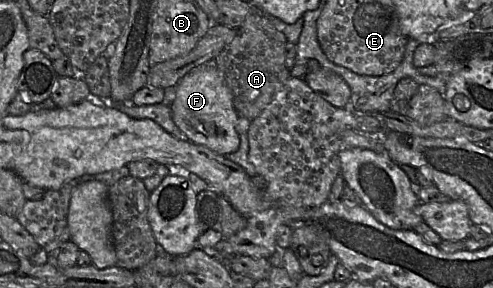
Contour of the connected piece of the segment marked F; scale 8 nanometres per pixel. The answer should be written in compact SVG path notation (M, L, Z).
M215 59L194 67L178 81L171 111L177 127L193 143L222 156L239 148L240 137L236 131L239 115L234 107L232 92L216 67Z

